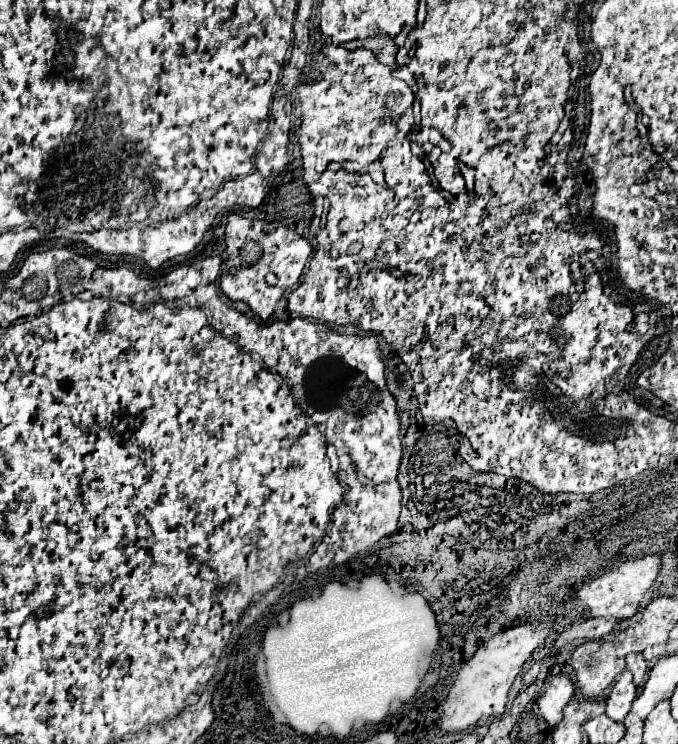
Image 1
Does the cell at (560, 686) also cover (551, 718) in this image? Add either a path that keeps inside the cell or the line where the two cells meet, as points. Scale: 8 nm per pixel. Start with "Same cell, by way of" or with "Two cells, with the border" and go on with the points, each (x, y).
Same cell, by way of (551, 702)

